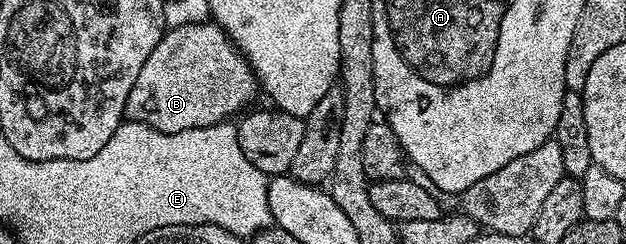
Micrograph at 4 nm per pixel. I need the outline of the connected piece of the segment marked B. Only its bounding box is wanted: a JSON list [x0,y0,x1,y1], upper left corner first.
[126,21,260,134]

